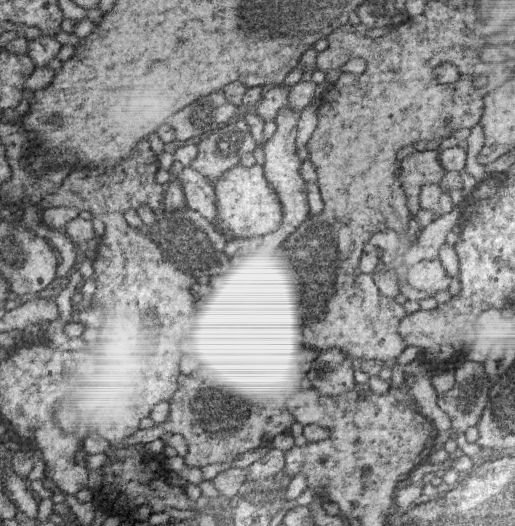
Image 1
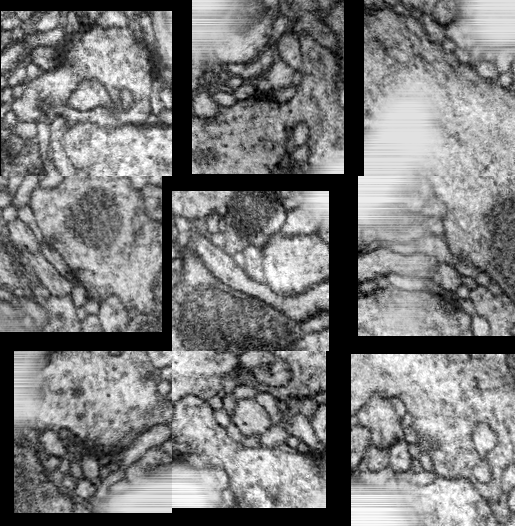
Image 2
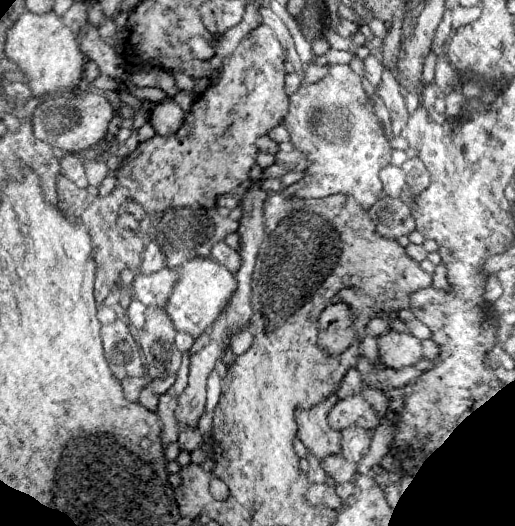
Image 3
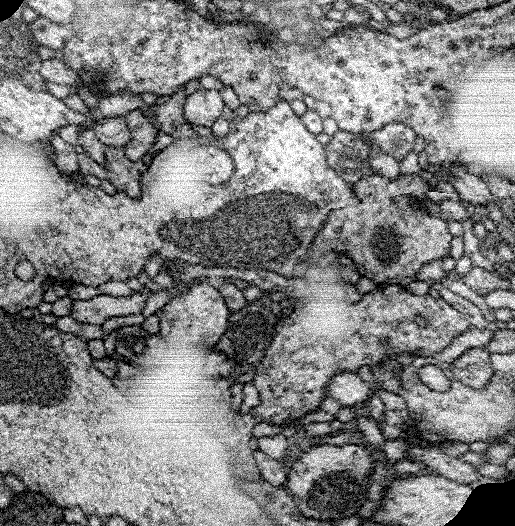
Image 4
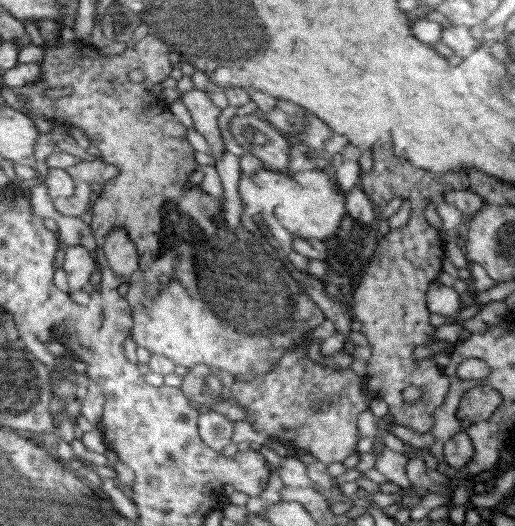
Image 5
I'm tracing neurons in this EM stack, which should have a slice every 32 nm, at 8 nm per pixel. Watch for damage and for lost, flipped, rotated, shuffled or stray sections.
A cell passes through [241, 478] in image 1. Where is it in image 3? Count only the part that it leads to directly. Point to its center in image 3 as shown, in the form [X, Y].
[372, 72]

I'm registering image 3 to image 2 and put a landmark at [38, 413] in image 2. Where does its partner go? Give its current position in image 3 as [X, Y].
[506, 152]

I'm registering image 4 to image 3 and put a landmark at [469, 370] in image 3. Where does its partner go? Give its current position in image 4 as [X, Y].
[199, 42]

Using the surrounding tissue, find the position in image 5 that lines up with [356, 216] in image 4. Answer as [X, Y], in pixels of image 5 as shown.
[281, 390]

